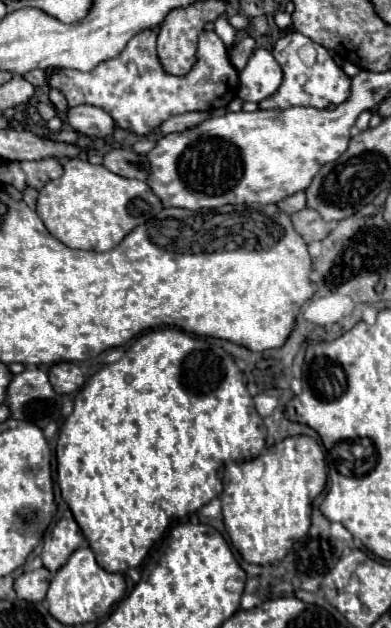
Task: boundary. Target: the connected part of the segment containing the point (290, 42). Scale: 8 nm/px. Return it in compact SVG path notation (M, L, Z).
M286 33L278 39L278 43L274 45L274 57L282 67L284 79L282 85L278 87L276 93L272 93L270 97L262 99L258 105L260 109L288 109L288 107L314 107L314 109L328 109L330 105L340 105L350 97L350 77L334 63L332 55L318 43L314 43L310 37L302 35L302 33Z

